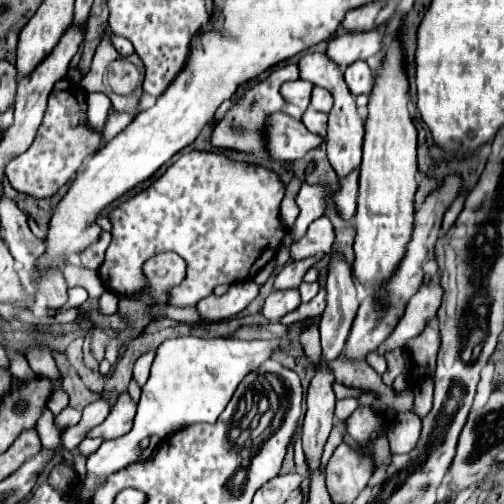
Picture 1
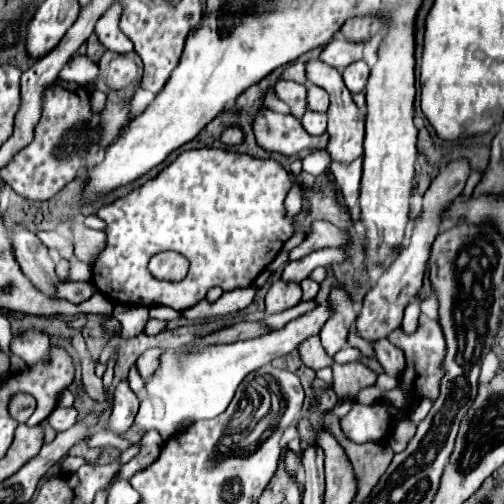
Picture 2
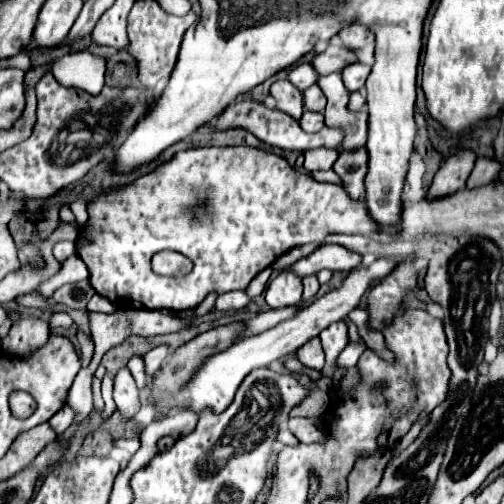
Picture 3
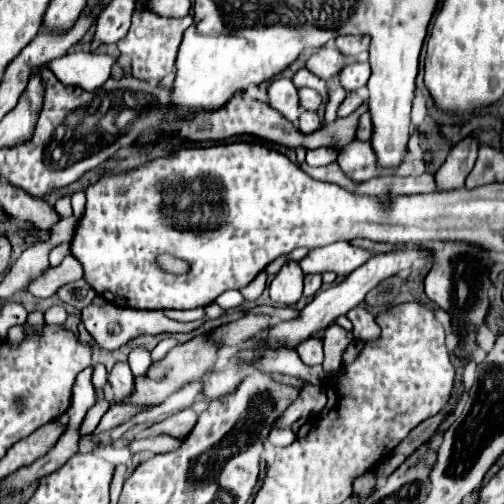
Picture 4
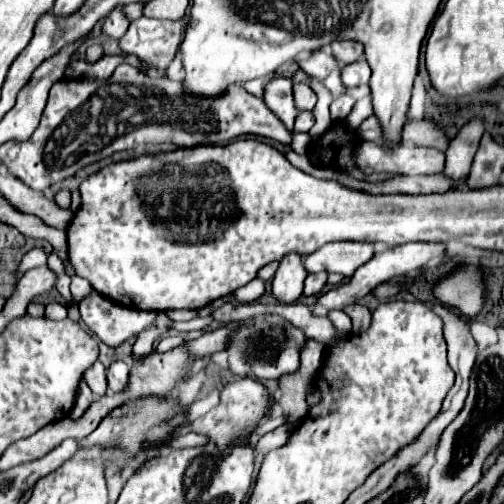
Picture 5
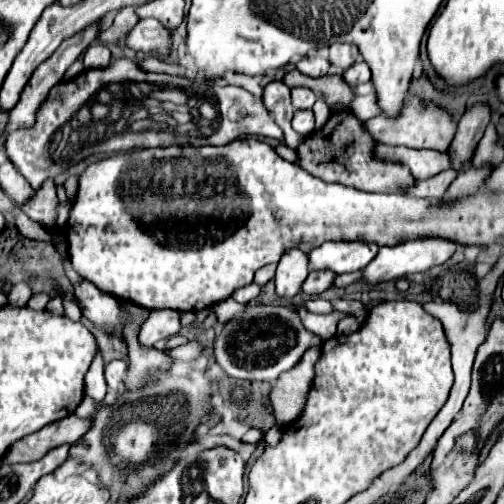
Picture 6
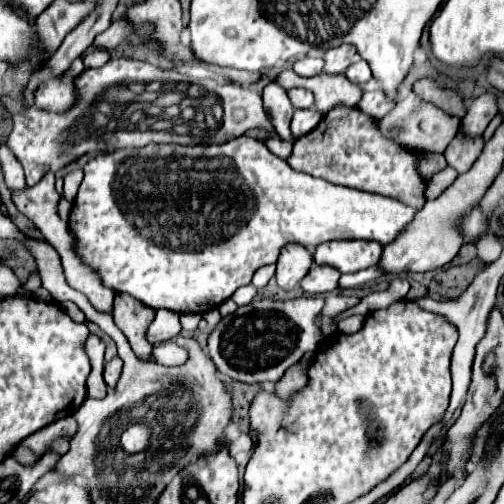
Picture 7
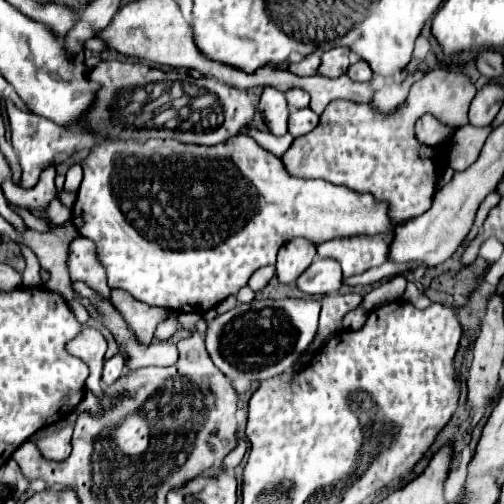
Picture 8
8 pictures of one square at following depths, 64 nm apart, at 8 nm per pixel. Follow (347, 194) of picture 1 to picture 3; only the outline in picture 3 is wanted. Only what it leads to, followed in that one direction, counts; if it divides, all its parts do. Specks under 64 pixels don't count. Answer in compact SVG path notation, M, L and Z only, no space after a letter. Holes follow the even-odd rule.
M366 146L354 148L354 150L342 150L334 170L344 180L344 188L354 198L360 198L364 194L364 178L368 172L368 150Z

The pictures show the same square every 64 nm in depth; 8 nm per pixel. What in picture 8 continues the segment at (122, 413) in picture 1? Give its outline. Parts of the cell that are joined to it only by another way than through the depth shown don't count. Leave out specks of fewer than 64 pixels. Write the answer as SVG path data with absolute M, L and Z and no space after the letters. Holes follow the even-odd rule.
M116 354L112 356L110 360L106 360L104 364L104 372L102 372L102 382L104 384L114 384L120 376L122 376L122 370L124 370L124 356Z

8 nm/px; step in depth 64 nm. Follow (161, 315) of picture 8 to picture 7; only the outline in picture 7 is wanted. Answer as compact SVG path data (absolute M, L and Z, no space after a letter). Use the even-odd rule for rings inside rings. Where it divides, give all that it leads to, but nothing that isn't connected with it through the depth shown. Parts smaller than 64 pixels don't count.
M116 294L114 298L112 316L138 358L148 358L152 352L153 345L146 340L146 330L155 314L154 308L146 308L146 304L136 302L128 294Z

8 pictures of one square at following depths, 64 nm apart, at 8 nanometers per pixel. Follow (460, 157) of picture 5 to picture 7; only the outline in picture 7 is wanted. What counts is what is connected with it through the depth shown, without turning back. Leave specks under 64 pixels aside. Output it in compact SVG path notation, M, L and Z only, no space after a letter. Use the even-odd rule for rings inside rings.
M484 92L482 96L478 96L470 108L466 118L462 120L462 126L468 134L482 134L488 126L488 122L498 114L498 104L496 104L496 94L492 92Z

